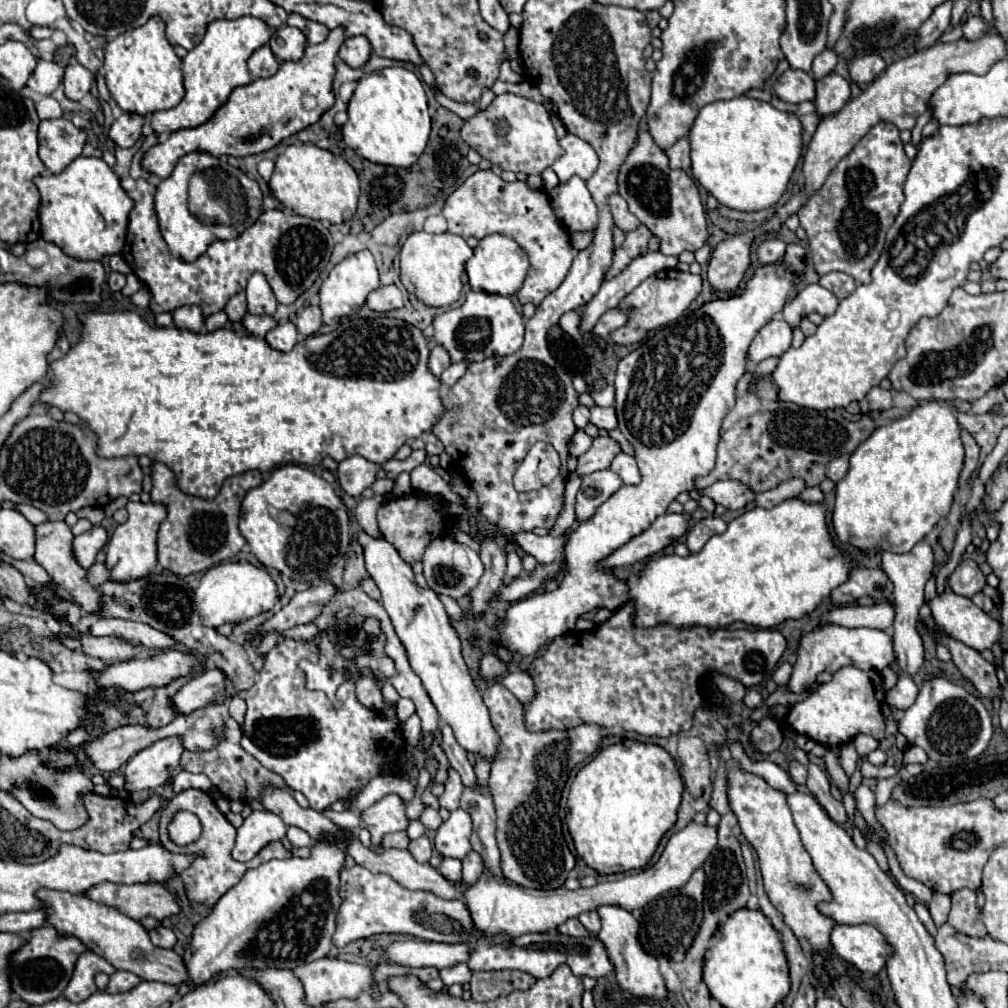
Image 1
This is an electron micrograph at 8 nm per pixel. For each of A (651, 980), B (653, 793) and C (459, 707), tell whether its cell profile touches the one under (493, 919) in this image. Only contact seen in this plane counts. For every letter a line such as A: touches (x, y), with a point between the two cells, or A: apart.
A: touches (616, 905)
B: touches (634, 871)
C: touches (484, 756)

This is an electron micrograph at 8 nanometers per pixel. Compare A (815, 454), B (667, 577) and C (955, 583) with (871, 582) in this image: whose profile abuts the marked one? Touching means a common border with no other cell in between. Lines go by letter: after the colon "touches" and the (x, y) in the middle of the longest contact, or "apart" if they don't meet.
A: apart
B: touches (841, 584)
C: apart

